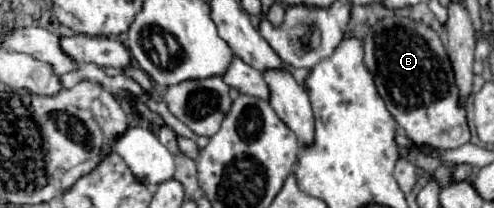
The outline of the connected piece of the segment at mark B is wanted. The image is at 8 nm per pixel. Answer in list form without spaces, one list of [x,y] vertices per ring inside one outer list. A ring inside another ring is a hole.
[[[403,16],[383,18],[365,36],[363,52],[377,92],[409,140],[431,148],[459,148],[469,142],[471,134],[465,110],[459,108],[459,90],[447,50],[429,26]]]

